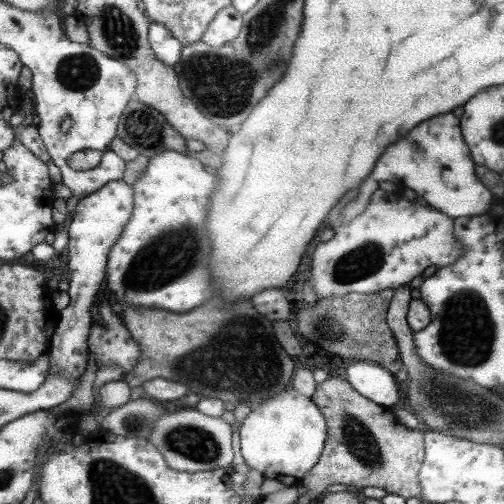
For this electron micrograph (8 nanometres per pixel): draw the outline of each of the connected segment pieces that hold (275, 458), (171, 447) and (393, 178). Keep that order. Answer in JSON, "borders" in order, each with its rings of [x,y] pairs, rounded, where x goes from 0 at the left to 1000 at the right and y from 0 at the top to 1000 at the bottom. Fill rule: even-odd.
{"borders":[[[[581,768],[504,810],[476,845],[478,899],[488,921],[520,937],[524,950],[550,952],[571,966],[589,964],[603,942],[623,929],[647,877],[643,821],[617,790],[607,790]]],[[[365,812],[317,827],[294,873],[313,889],[341,933],[383,938],[456,929],[464,907],[460,863],[460,843],[440,825],[425,829],[389,812]]],[[[897,222],[869,226],[849,242],[837,242],[825,258],[813,258],[806,274],[770,290],[754,312],[744,333],[718,359],[710,389],[683,409],[675,433],[694,440],[718,425],[734,401],[734,389],[752,375],[754,361],[778,361],[798,381],[798,369],[817,373],[833,393],[841,393],[865,417],[893,427],[897,433],[942,431],[972,421],[972,405],[980,397],[976,381],[960,373],[940,341],[940,321],[933,313],[929,288],[921,286],[913,252],[917,236],[905,234]]]]}

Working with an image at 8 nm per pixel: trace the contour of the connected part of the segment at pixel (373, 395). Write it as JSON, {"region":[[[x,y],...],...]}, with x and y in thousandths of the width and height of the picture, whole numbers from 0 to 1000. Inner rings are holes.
{"region":[[[734,714],[708,716],[687,734],[687,750],[706,776],[764,810],[782,808],[798,790],[778,738]]]}

